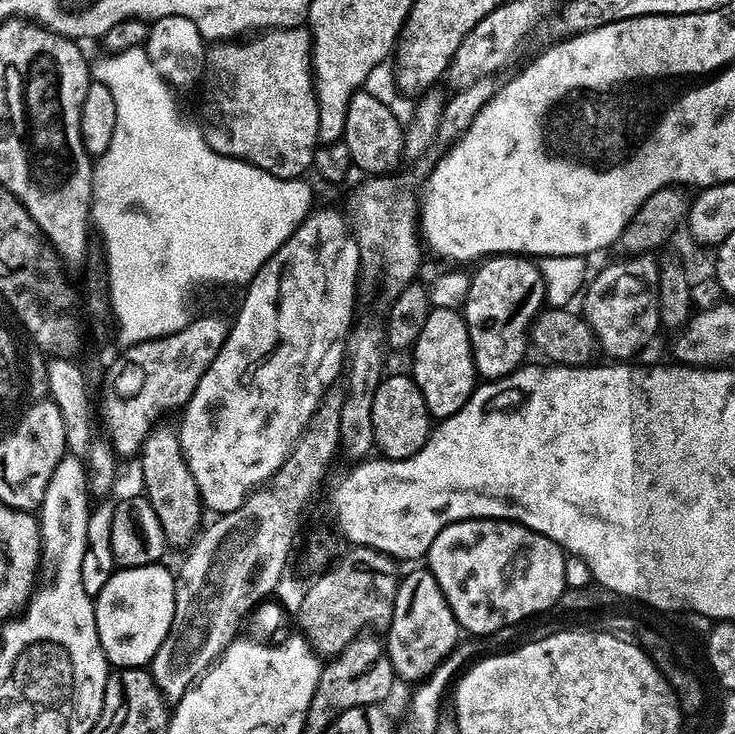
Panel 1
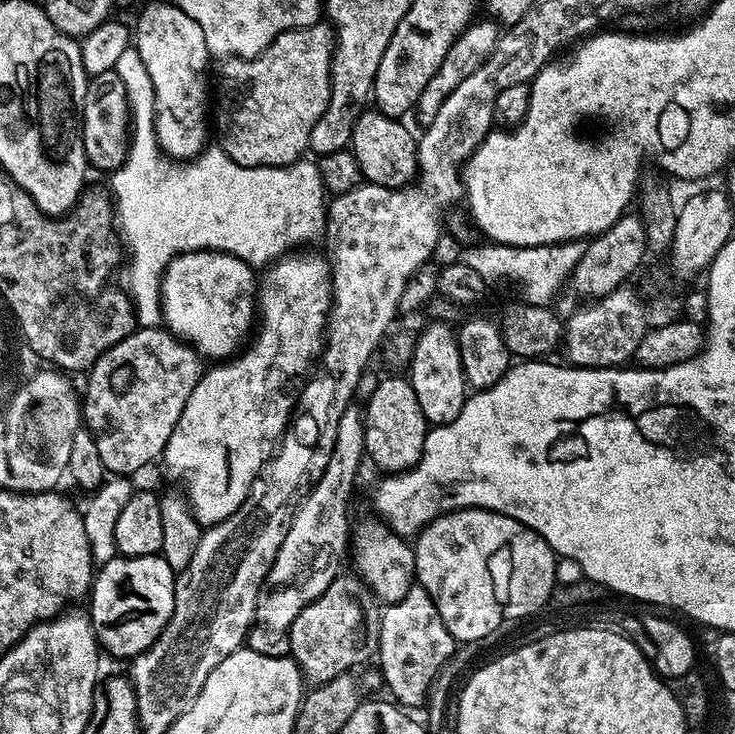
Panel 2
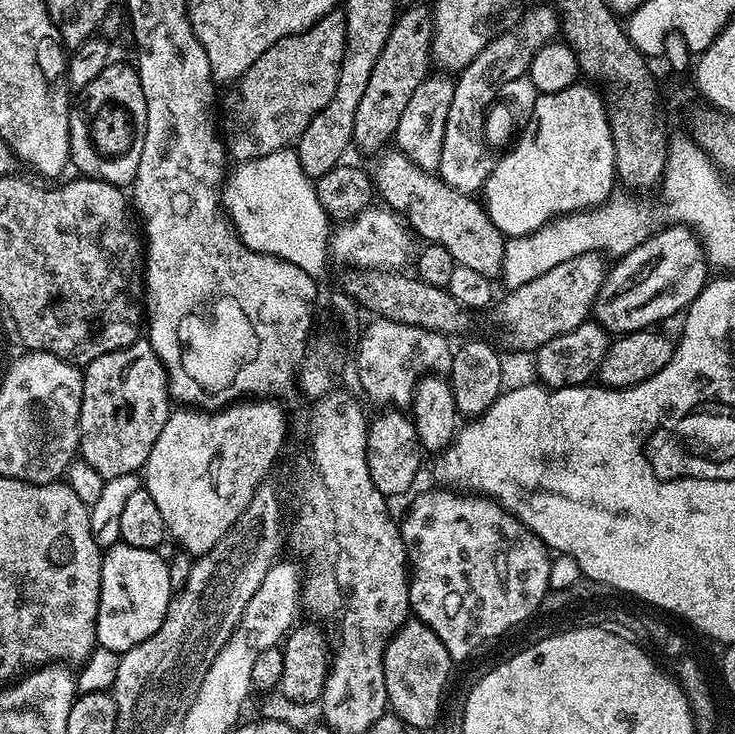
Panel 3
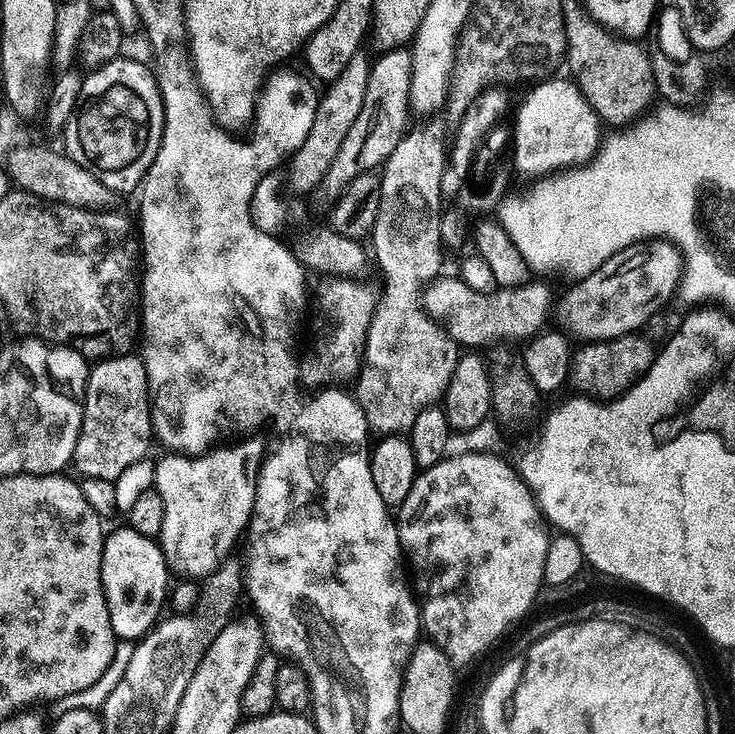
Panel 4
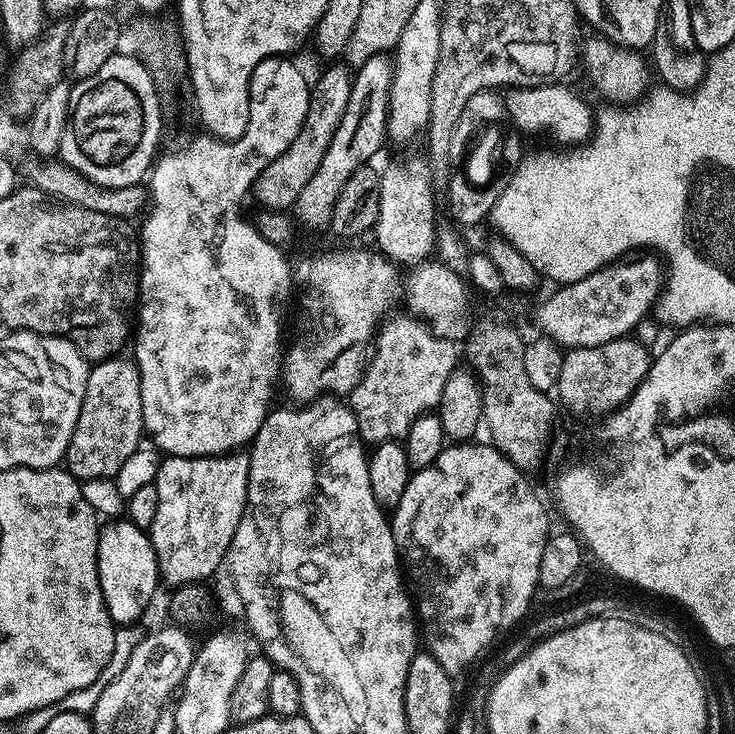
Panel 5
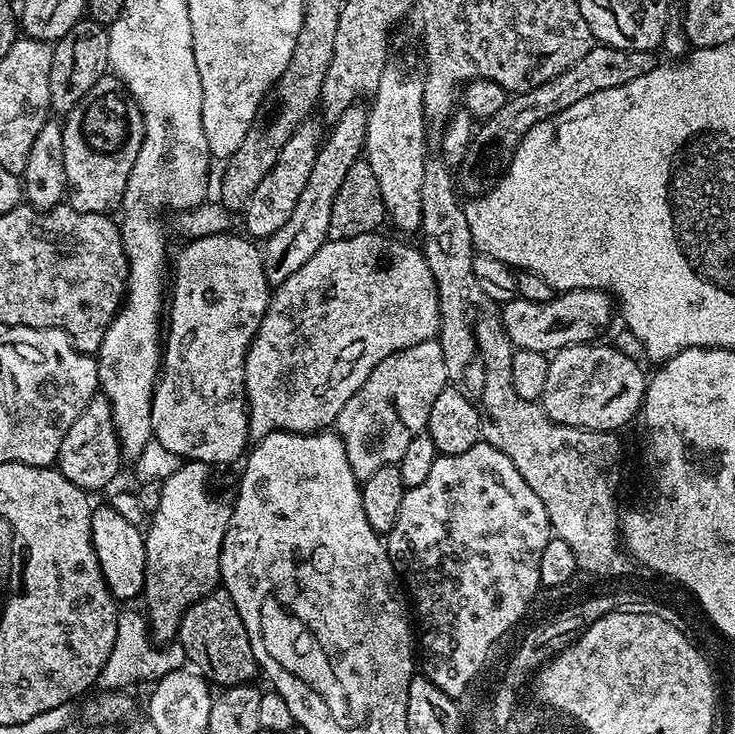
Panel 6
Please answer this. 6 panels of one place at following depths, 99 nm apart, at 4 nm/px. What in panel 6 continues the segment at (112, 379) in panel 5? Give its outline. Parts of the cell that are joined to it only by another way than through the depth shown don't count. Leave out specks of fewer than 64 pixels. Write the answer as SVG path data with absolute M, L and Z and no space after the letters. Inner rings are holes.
M102 394L92 397L92 401L74 418L74 426L66 430L66 438L62 438L62 446L58 446L55 467L61 474L70 478L74 486L83 488L89 494L95 494L104 488L120 472L122 457L120 443L114 426L114 418L110 410L110 402Z

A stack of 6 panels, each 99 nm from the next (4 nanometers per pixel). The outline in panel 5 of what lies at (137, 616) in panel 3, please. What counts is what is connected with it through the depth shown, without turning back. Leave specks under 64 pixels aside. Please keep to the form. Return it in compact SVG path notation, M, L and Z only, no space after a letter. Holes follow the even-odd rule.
M127 518L113 519L100 528L100 541L98 542L98 554L96 565L100 582L104 585L104 601L112 614L112 623L121 626L137 623L138 618L144 612L144 607L152 600L152 591L156 584L161 583L160 571L156 565L156 556L152 552L152 537L146 534L145 529L137 528Z

